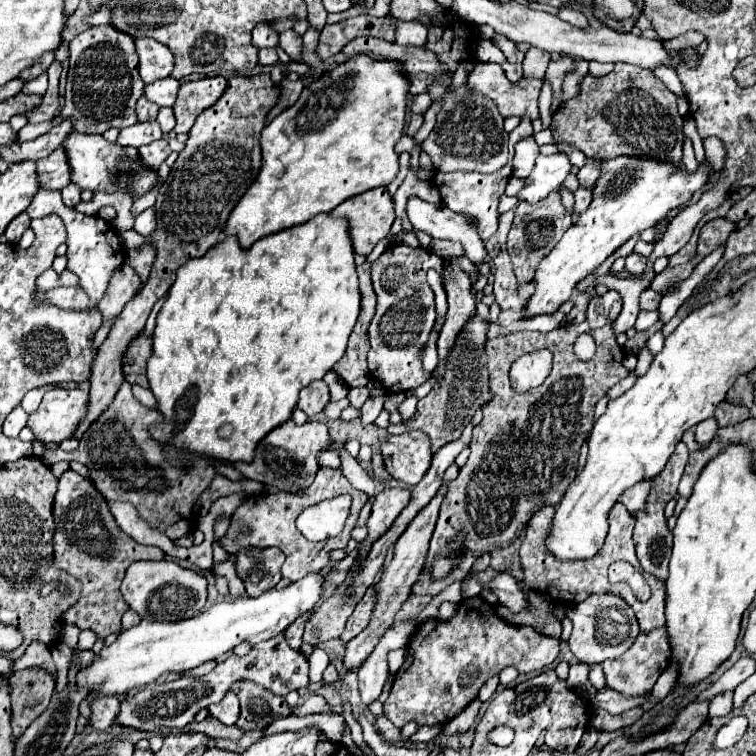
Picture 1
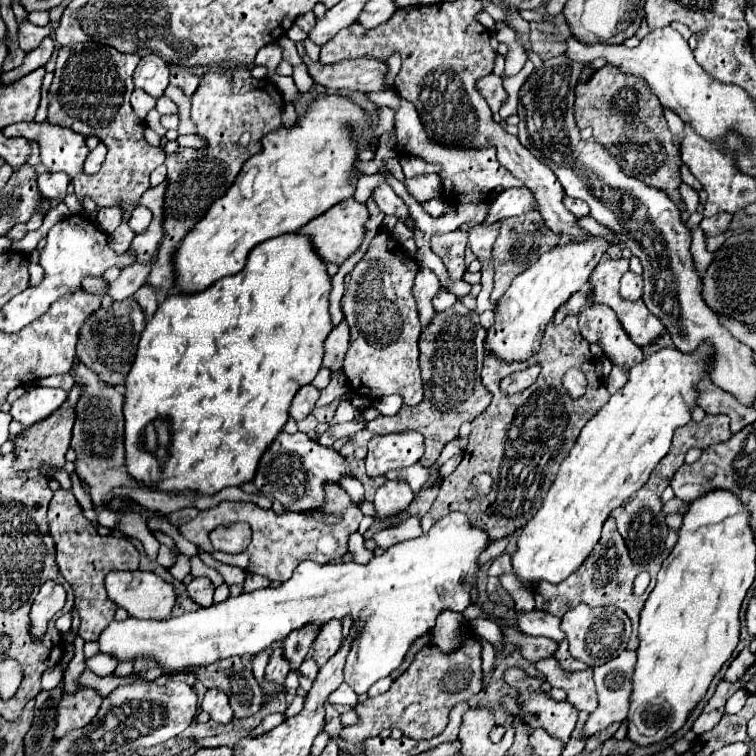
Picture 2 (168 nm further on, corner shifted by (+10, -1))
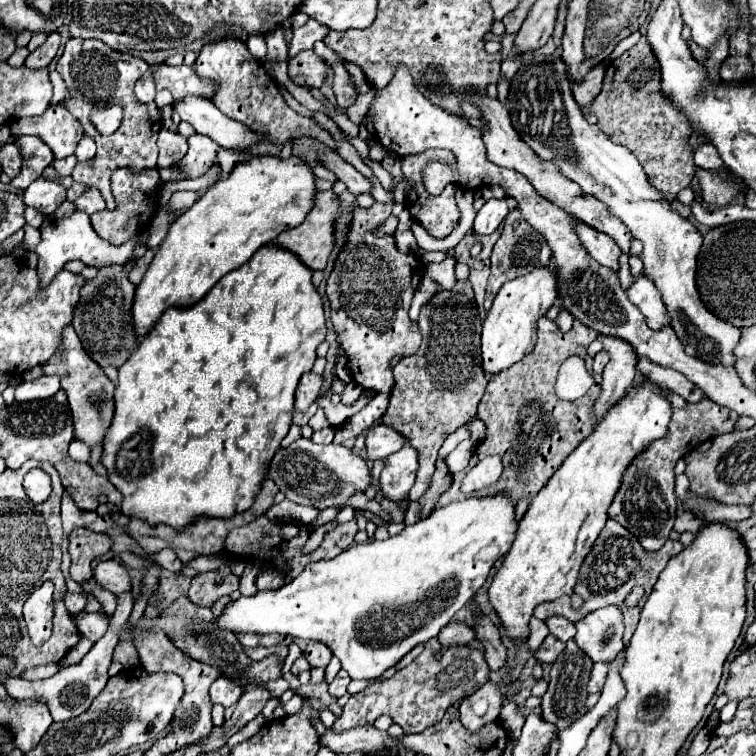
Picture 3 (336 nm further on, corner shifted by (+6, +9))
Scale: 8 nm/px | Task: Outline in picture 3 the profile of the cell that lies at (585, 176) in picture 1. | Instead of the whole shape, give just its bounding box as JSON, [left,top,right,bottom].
[508,52,742,366]

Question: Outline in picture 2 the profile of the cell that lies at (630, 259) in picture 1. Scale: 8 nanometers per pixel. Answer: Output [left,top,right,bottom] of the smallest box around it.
[620,270,642,300]

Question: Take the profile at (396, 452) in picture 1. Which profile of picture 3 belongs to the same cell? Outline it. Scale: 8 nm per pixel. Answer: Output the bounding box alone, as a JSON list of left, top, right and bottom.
[366,424,406,460]

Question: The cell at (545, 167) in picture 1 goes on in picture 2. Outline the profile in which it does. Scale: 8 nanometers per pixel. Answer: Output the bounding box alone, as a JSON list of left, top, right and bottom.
[484,188,536,224]

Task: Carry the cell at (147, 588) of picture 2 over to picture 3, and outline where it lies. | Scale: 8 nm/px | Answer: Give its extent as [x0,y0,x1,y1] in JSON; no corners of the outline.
[94,560,132,594]

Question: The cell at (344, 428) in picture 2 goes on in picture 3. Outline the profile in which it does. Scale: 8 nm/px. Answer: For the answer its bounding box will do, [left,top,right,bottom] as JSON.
[312,426,336,444]

